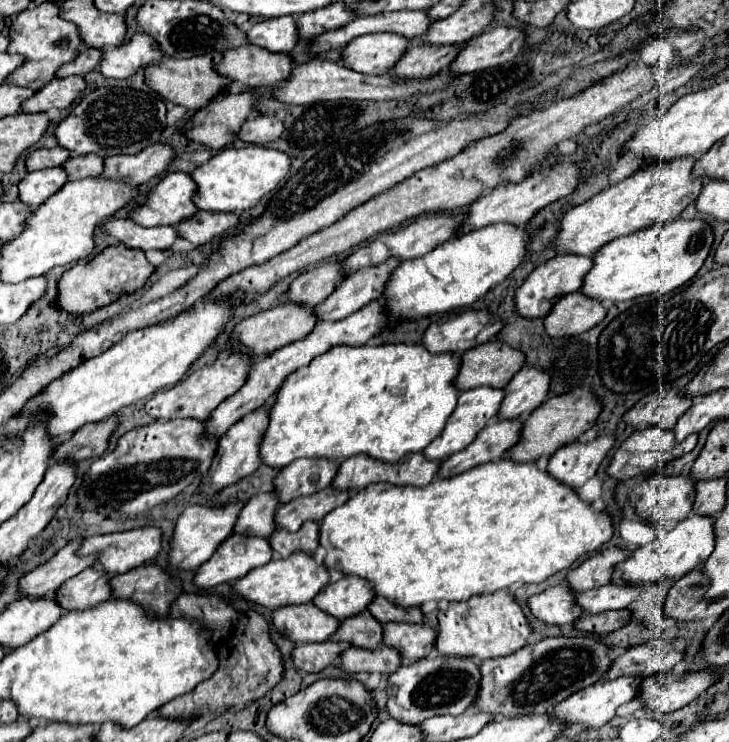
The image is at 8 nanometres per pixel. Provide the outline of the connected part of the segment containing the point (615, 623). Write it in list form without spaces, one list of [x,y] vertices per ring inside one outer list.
[[[622,609],[622,611],[606,611],[606,613],[598,613],[598,615],[588,615],[584,613],[576,623],[574,627],[580,629],[580,631],[586,631],[586,633],[592,633],[592,635],[598,635],[598,637],[604,637],[624,625],[630,623],[630,609]]]

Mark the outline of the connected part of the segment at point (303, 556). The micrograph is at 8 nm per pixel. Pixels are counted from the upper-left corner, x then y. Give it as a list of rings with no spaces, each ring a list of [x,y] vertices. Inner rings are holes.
[[[298,551],[286,559],[274,559],[258,569],[252,569],[246,577],[242,577],[234,583],[234,591],[238,593],[238,597],[250,599],[252,603],[278,609],[278,607],[286,607],[286,605],[310,603],[328,583],[330,583],[330,573],[328,573],[326,565],[316,563],[314,555]]]

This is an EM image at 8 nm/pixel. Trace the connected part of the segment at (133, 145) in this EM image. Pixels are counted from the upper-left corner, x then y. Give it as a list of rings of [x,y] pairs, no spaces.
[[[98,87],[96,91],[84,95],[80,103],[58,123],[54,137],[56,145],[70,153],[94,153],[106,159],[120,153],[138,153],[158,143],[164,127],[166,107],[160,97],[136,89]]]

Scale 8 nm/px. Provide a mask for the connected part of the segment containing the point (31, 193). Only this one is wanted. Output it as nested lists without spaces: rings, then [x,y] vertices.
[[[62,167],[32,171],[18,183],[18,191],[20,191],[18,199],[30,205],[32,209],[36,209],[50,195],[54,195],[64,183],[66,183],[66,173],[62,171]]]

